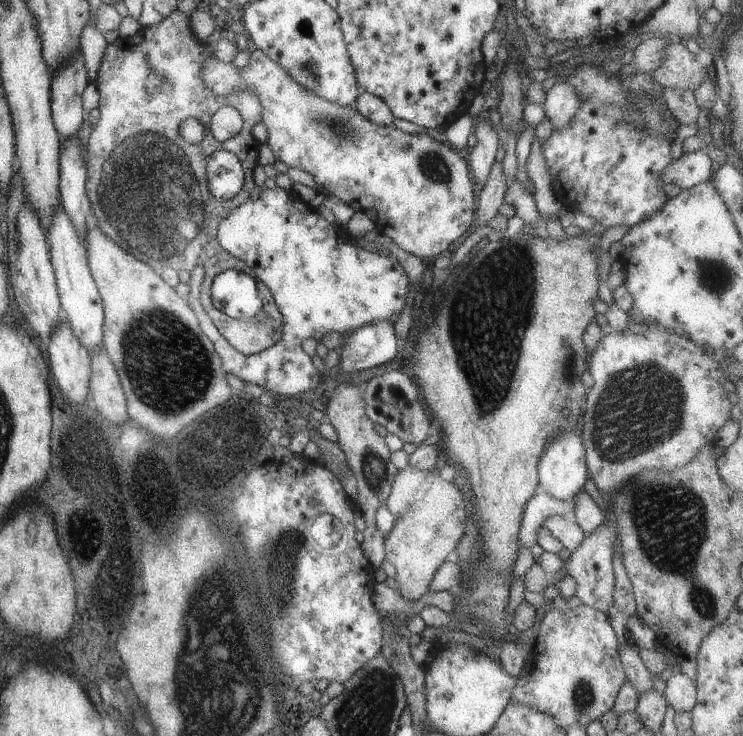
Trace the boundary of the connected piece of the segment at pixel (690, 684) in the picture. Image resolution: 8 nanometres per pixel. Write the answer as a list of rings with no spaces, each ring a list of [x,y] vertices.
[[[674,672],[665,682],[665,697],[676,713],[691,711],[697,701],[697,685],[686,673]]]

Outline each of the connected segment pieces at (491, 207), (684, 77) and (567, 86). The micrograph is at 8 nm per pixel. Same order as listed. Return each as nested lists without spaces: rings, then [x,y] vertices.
[[[495,162],[485,183],[480,186],[478,207],[475,209],[476,230],[488,225],[488,222],[496,216],[498,208],[504,204],[503,198],[506,191],[507,182],[503,173],[503,163]]]
[[[674,40],[666,47],[662,64],[651,75],[664,90],[681,88],[694,91],[707,79],[708,73],[708,70],[698,63],[694,53]]]
[[[554,80],[548,83],[547,97],[543,107],[554,130],[567,127],[571,122],[581,102],[575,88],[570,83]]]

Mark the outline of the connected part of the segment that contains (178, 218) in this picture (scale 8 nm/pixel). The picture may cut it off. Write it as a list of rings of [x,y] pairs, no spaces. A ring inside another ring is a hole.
[[[178,8],[167,16],[164,20],[161,20],[158,24],[152,25],[151,27],[141,27],[133,36],[129,37],[118,37],[114,42],[110,45],[108,44],[105,48],[105,53],[97,74],[96,84],[99,92],[99,111],[100,116],[98,119],[98,123],[96,125],[92,125],[92,132],[90,134],[88,140],[87,150],[89,151],[89,157],[87,159],[87,174],[88,180],[85,184],[88,198],[92,203],[92,212],[96,215],[96,220],[98,226],[102,229],[102,232],[105,232],[112,240],[116,241],[116,244],[120,245],[120,248],[123,248],[126,252],[132,253],[138,260],[142,262],[148,262],[152,268],[156,268],[156,272],[161,272],[165,267],[172,267],[177,271],[180,270],[188,270],[191,271],[194,267],[201,266],[204,269],[205,275],[203,278],[203,283],[201,284],[201,303],[203,307],[206,309],[208,316],[214,321],[216,328],[220,331],[220,334],[230,342],[230,344],[238,349],[241,353],[245,355],[252,355],[254,353],[260,352],[273,344],[276,344],[283,333],[283,316],[279,311],[278,305],[275,303],[273,294],[268,292],[269,288],[262,282],[257,281],[258,288],[262,291],[263,299],[265,303],[262,305],[262,308],[256,313],[256,316],[249,318],[248,320],[238,320],[220,312],[213,303],[211,297],[211,284],[213,283],[214,277],[221,272],[224,272],[226,269],[236,269],[237,271],[248,271],[248,266],[244,261],[238,260],[232,253],[225,251],[219,240],[217,239],[217,230],[221,220],[224,220],[228,213],[237,206],[244,204],[249,198],[250,193],[254,188],[256,188],[254,184],[254,179],[252,179],[252,175],[254,172],[254,168],[258,165],[258,154],[259,154],[259,142],[254,138],[254,135],[251,133],[252,127],[256,123],[262,122],[261,120],[261,112],[262,105],[259,101],[258,95],[251,91],[250,89],[246,89],[245,91],[238,91],[236,94],[230,93],[227,97],[224,95],[216,95],[214,94],[206,85],[203,76],[201,75],[201,70],[203,69],[203,63],[209,58],[213,56],[214,48],[213,41],[210,40],[206,43],[199,41],[190,26],[190,22],[188,17]],[[230,105],[233,106],[243,118],[243,127],[240,129],[238,134],[232,136],[232,138],[226,139],[225,141],[217,141],[214,138],[214,135],[210,132],[210,123],[212,115],[223,106]],[[186,118],[196,118],[202,122],[202,124],[206,127],[206,134],[204,140],[199,142],[198,144],[188,144],[186,140],[184,140],[179,134],[178,129],[180,125]],[[216,151],[228,151],[236,154],[240,159],[240,162],[243,164],[243,169],[245,172],[245,183],[242,187],[242,190],[234,197],[232,200],[228,199],[217,199],[215,196],[212,196],[212,193],[209,189],[209,182],[207,179],[206,172],[206,163],[210,158],[210,155]],[[126,226],[144,226],[144,230],[126,230]]]

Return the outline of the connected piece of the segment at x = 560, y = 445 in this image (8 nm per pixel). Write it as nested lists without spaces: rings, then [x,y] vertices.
[[[575,430],[554,435],[545,446],[537,470],[539,484],[544,488],[544,492],[557,499],[574,498],[575,494],[584,487],[586,480],[589,479],[585,446],[581,436],[578,436]]]

